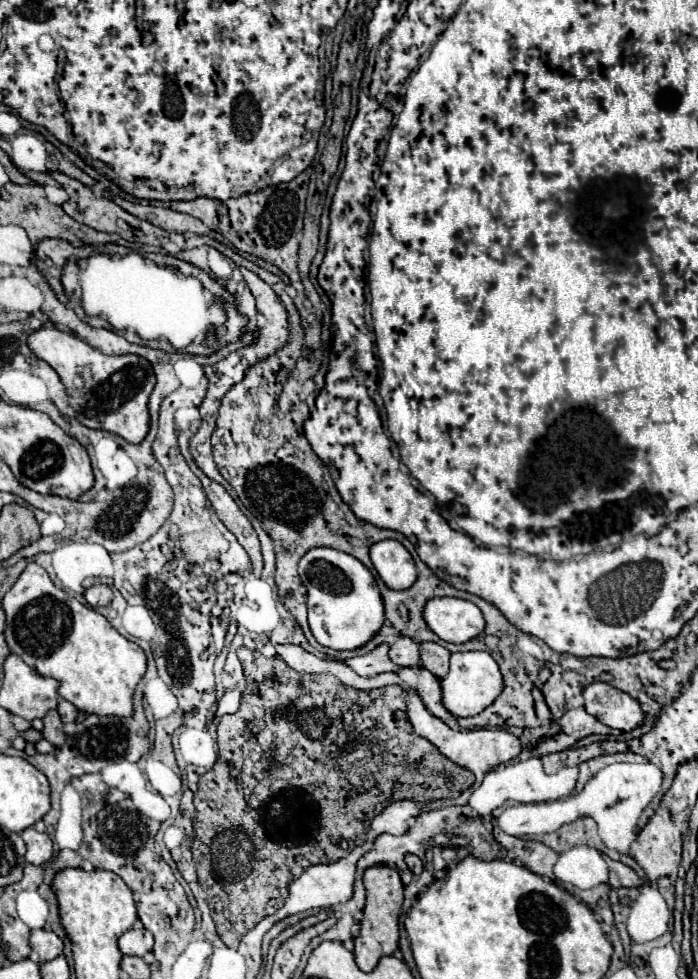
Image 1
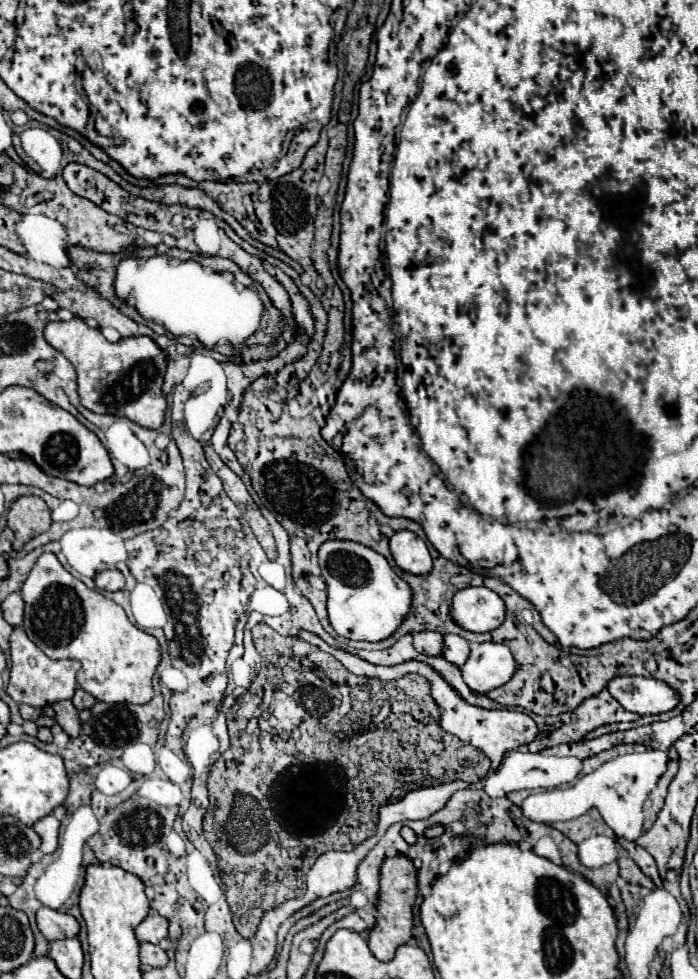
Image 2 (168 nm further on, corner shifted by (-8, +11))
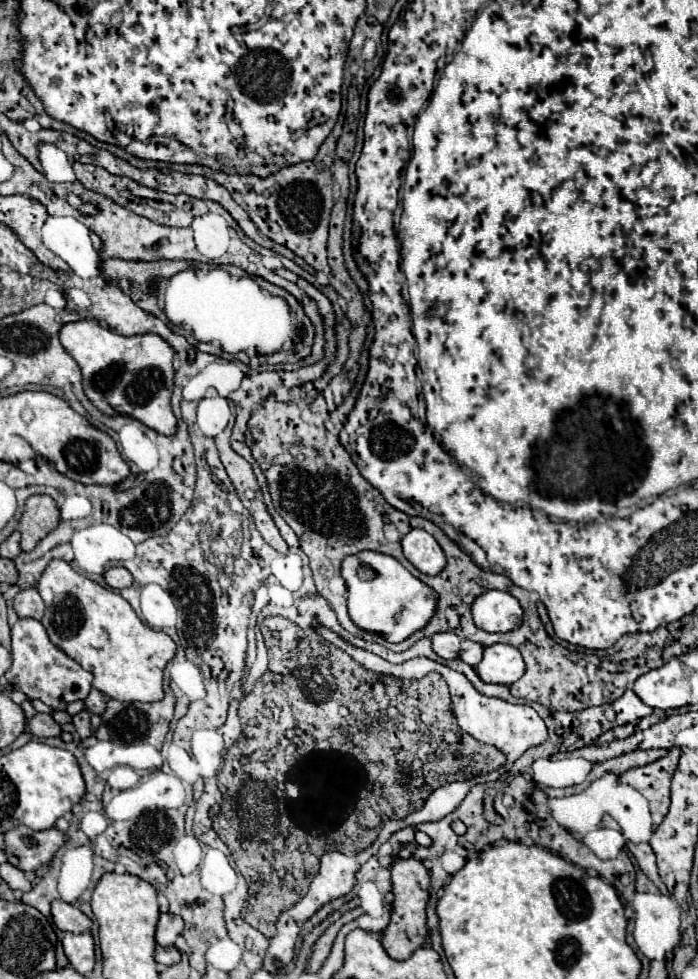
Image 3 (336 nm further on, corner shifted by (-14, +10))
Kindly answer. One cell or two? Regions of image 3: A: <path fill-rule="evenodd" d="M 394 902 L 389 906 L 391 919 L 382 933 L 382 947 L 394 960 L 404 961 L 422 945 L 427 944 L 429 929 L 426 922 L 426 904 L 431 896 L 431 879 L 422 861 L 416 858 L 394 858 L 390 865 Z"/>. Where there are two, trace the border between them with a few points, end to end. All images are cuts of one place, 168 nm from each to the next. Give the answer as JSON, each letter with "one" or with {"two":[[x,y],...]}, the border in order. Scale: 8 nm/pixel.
{"A":"one"}

